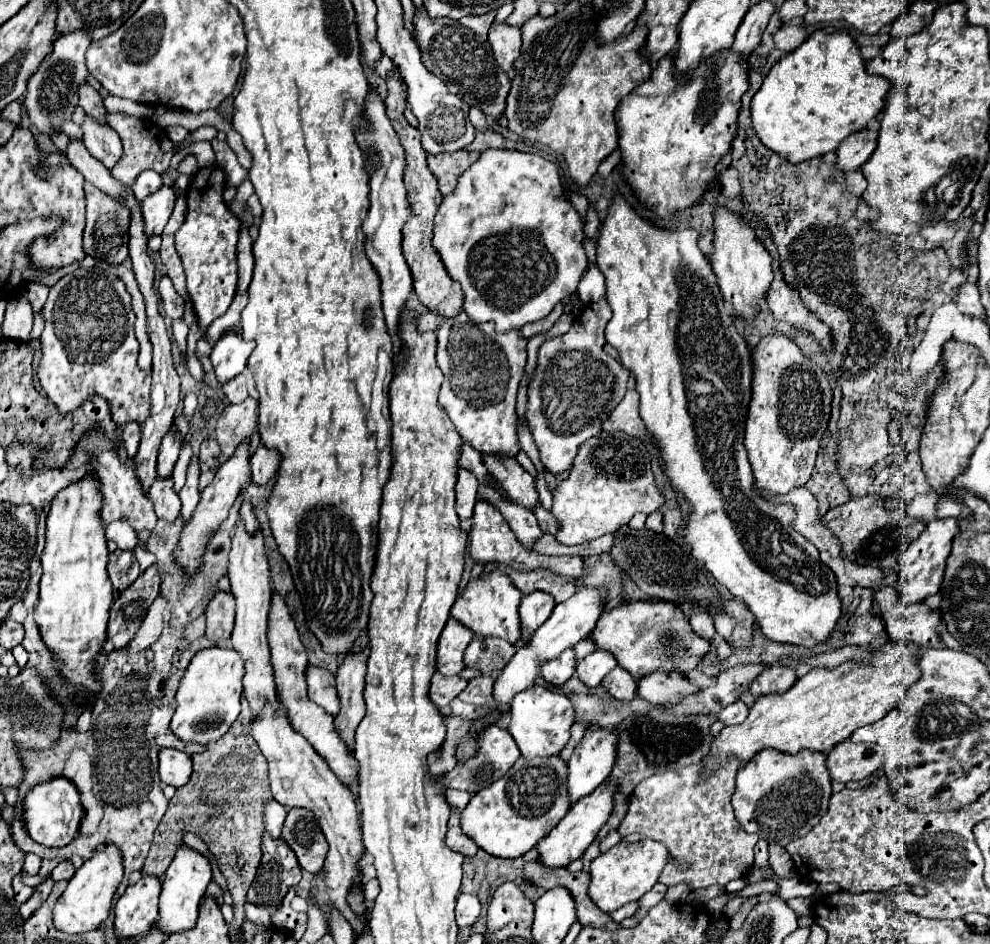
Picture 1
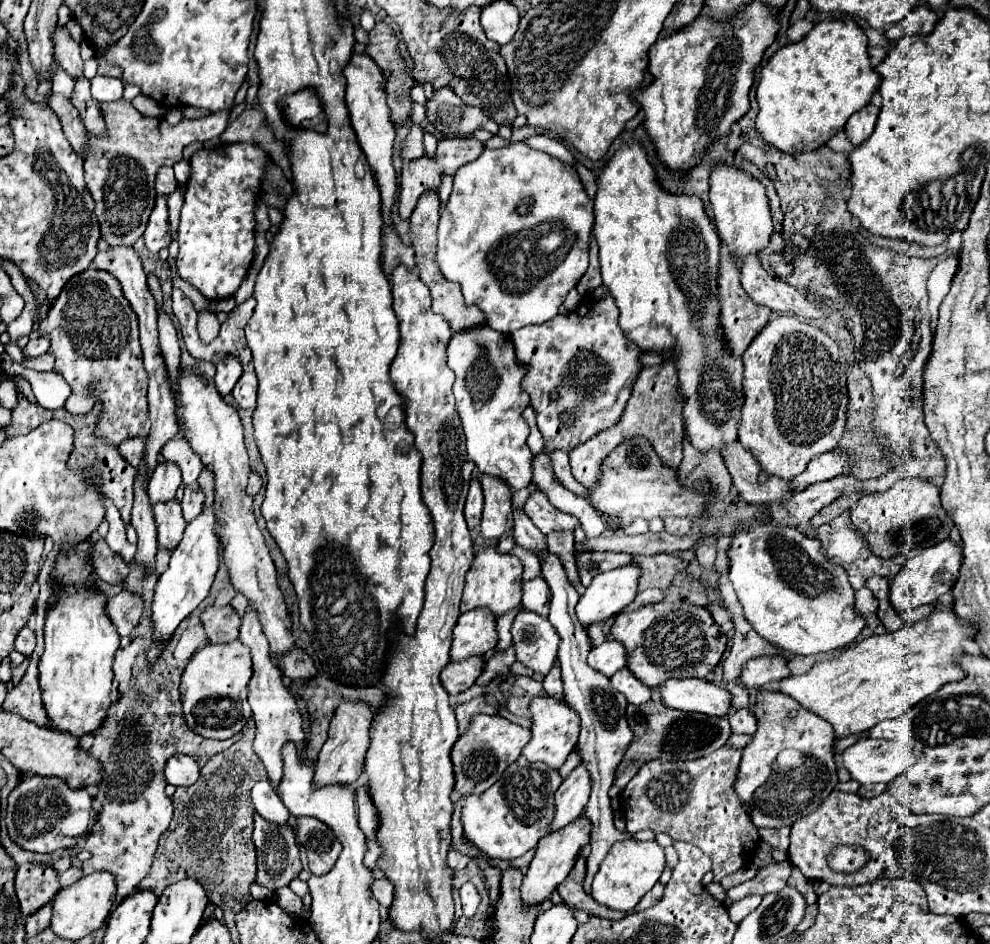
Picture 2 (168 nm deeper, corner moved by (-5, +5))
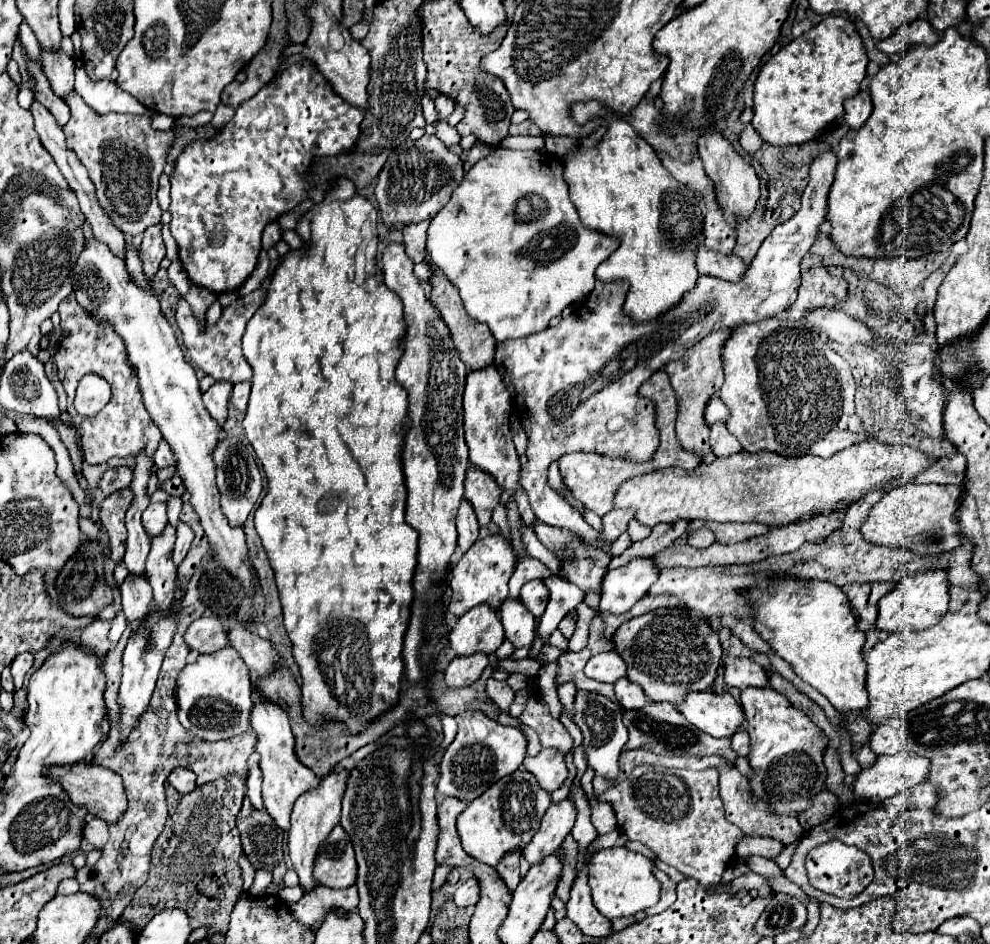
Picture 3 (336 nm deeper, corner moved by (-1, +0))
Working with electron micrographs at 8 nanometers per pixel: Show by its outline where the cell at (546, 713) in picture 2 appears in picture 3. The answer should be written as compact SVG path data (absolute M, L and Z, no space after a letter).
M543 749L535 757L525 757L523 767L537 777L539 785L547 793L553 793L555 789L559 789L569 777L565 757L559 757L559 753L555 753L555 749Z

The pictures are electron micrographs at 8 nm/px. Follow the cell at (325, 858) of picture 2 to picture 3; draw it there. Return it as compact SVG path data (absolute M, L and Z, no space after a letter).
M337 825L327 841L323 843L323 849L319 849L319 861L315 863L315 877L319 877L319 883L333 889L345 889L355 885L357 879L357 863L351 839L343 831L341 825Z

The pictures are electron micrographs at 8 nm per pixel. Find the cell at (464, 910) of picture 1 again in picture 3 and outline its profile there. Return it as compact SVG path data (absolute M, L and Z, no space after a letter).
M469 877L465 883L461 883L453 895L453 901L457 907L469 907L469 905L477 905L479 903L479 881L475 877Z

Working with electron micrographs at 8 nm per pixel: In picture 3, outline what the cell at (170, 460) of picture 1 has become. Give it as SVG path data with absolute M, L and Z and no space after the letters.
M151 503L143 511L143 527L147 529L149 537L159 537L163 533L163 529L167 527L165 503Z

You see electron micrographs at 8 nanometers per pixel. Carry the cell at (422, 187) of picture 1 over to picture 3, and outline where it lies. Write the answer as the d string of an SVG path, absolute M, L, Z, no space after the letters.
M431 267L431 269L433 269L433 277L431 277L433 295L431 295L431 301L435 301L435 307L439 307L441 317L447 321L447 327L451 329L451 337L455 341L455 349L459 351L461 361L471 371L477 371L477 369L483 369L483 367L493 365L495 343L497 343L495 337L493 337L493 333L489 331L489 327L485 323L479 323L479 321L467 317L467 311L463 307L463 301L459 297L459 291L445 279L443 273L439 273L439 269L435 269L435 267Z

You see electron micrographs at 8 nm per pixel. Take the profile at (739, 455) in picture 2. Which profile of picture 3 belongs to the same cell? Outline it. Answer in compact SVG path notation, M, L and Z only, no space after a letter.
M715 423L715 425L711 425L709 443L711 443L711 451L713 451L717 457L725 457L725 455L743 451L741 445L739 445L739 441L727 431L725 423Z

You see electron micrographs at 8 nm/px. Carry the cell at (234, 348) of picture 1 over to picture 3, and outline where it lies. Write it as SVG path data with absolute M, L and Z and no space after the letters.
M217 381L209 391L203 393L203 403L209 415L223 427L227 421L227 407L229 407L229 395L231 395L231 383Z

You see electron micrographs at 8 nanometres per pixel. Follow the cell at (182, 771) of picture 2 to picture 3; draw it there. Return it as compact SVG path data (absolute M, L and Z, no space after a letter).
M177 767L177 769L171 771L169 783L171 783L181 795L191 793L191 791L197 787L197 785L195 785L195 773L189 771L189 769L183 769L183 767Z

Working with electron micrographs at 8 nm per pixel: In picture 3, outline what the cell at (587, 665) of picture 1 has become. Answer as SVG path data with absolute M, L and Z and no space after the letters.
M617 651L599 653L591 657L591 661L585 665L585 675L601 683L615 683L617 679L625 677L625 673L627 673L625 661L619 657Z

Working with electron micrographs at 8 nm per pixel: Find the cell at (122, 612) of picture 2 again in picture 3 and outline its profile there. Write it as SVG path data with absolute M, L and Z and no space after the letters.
M93 621L91 625L87 625L81 633L81 639L79 639L79 645L85 653L91 653L91 655L97 655L97 657L105 657L107 651L109 651L109 623L107 621Z

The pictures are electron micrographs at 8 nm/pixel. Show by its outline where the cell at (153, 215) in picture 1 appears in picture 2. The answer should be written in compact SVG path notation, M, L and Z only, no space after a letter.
M157 196L155 208L149 216L147 230L143 234L145 246L151 252L159 252L161 248L167 248L171 242L171 228L169 228L169 216L167 216L167 196Z

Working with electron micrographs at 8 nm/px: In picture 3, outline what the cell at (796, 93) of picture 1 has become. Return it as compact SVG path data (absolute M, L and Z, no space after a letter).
M829 15L819 25L787 43L763 65L755 81L755 117L751 125L767 143L781 147L811 141L825 125L843 117L843 107L847 125L861 127L873 111L869 93L859 91L859 85L867 75L867 63L869 59L857 27L841 15Z

